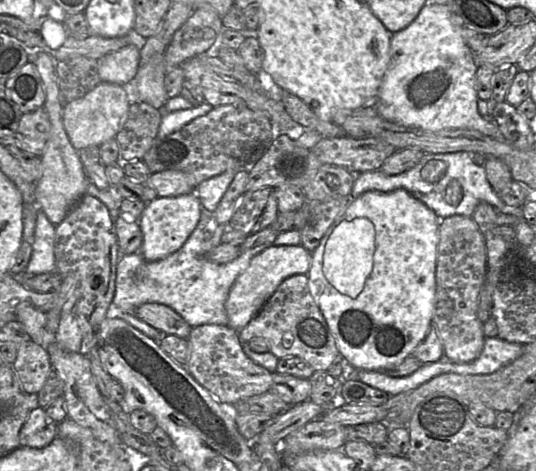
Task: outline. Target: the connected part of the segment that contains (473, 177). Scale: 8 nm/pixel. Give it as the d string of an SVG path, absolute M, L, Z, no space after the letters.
M469 152L427 153L411 169L398 174L386 175L380 170L365 171L355 175L351 199L361 196L367 191L392 192L405 189L415 198L430 208L439 219L453 215L472 217L476 206L487 202L500 212L505 204L490 185L486 170L476 165L469 156Z

